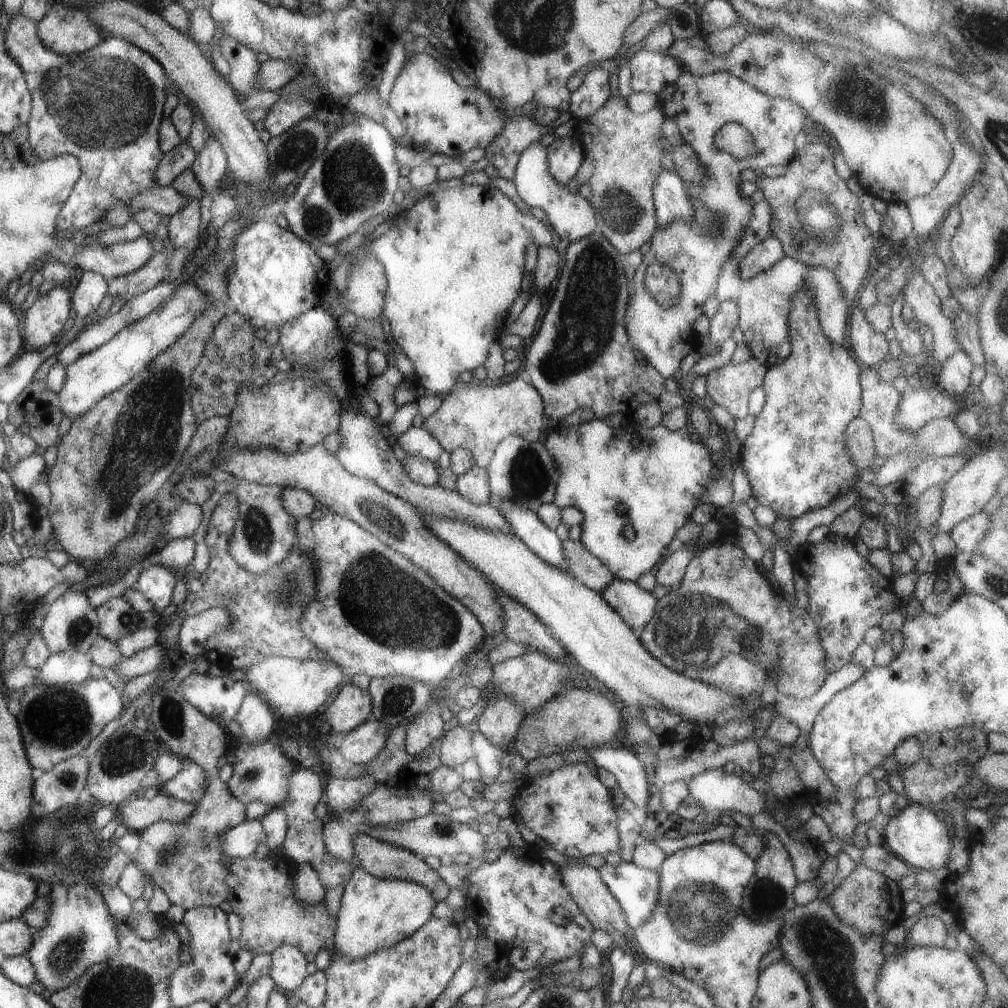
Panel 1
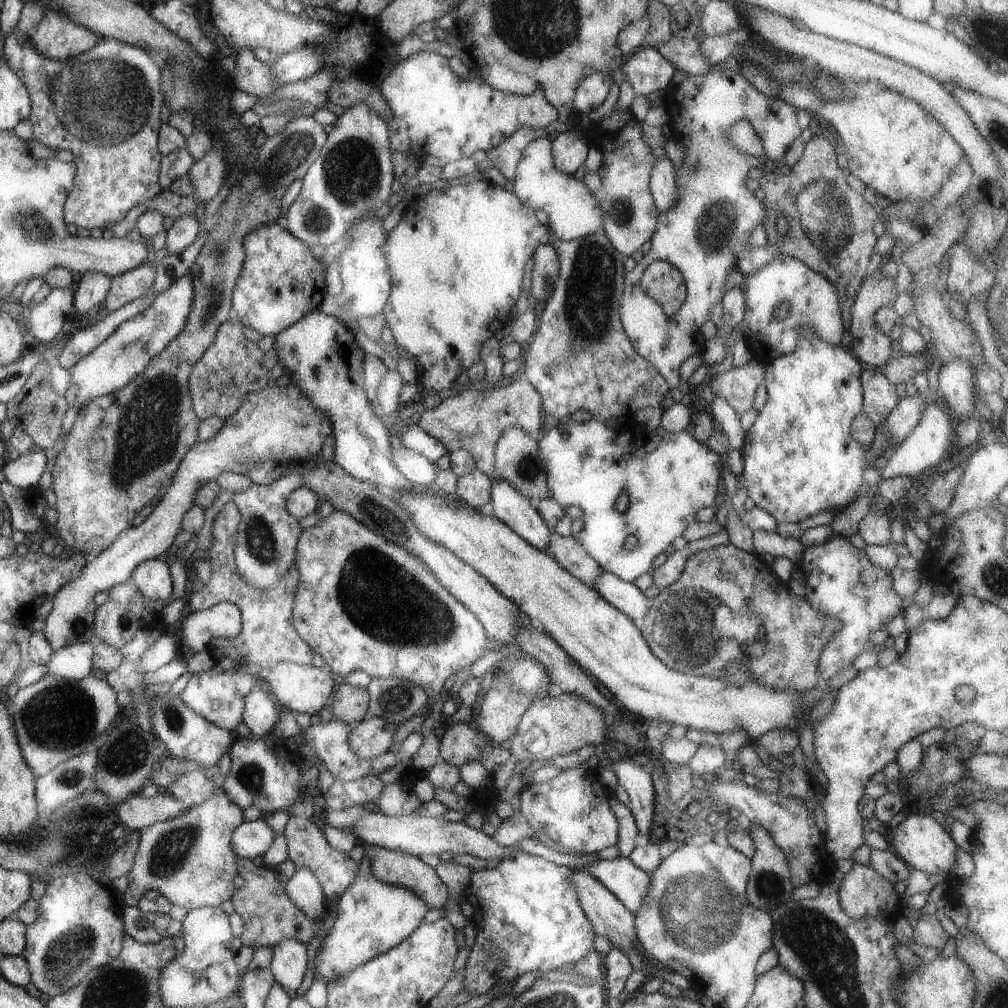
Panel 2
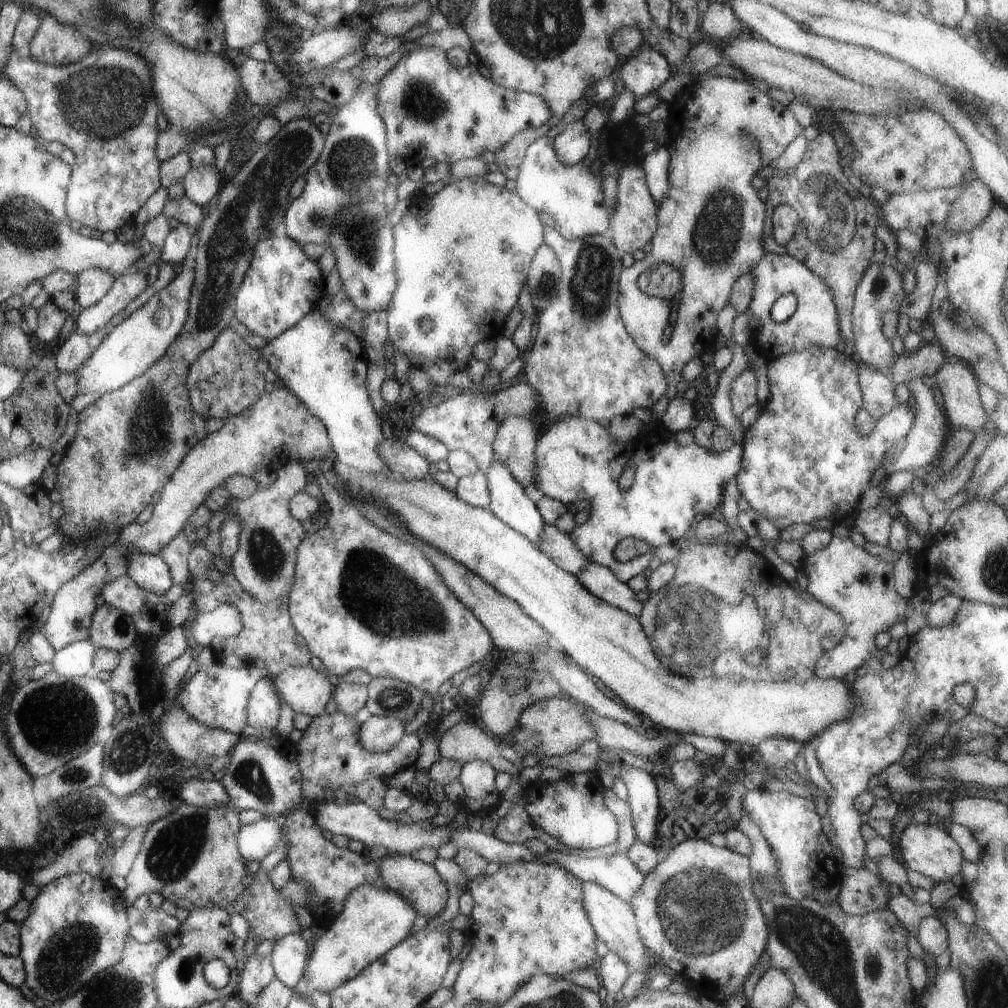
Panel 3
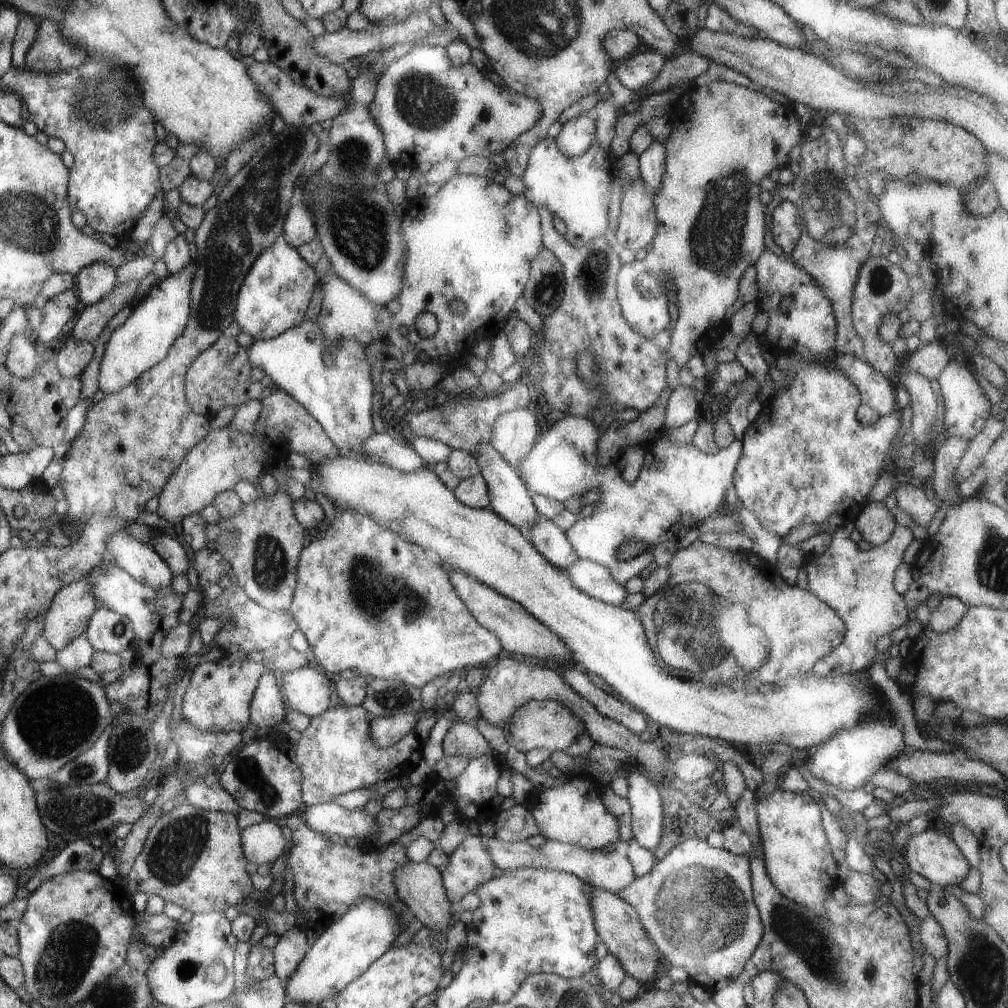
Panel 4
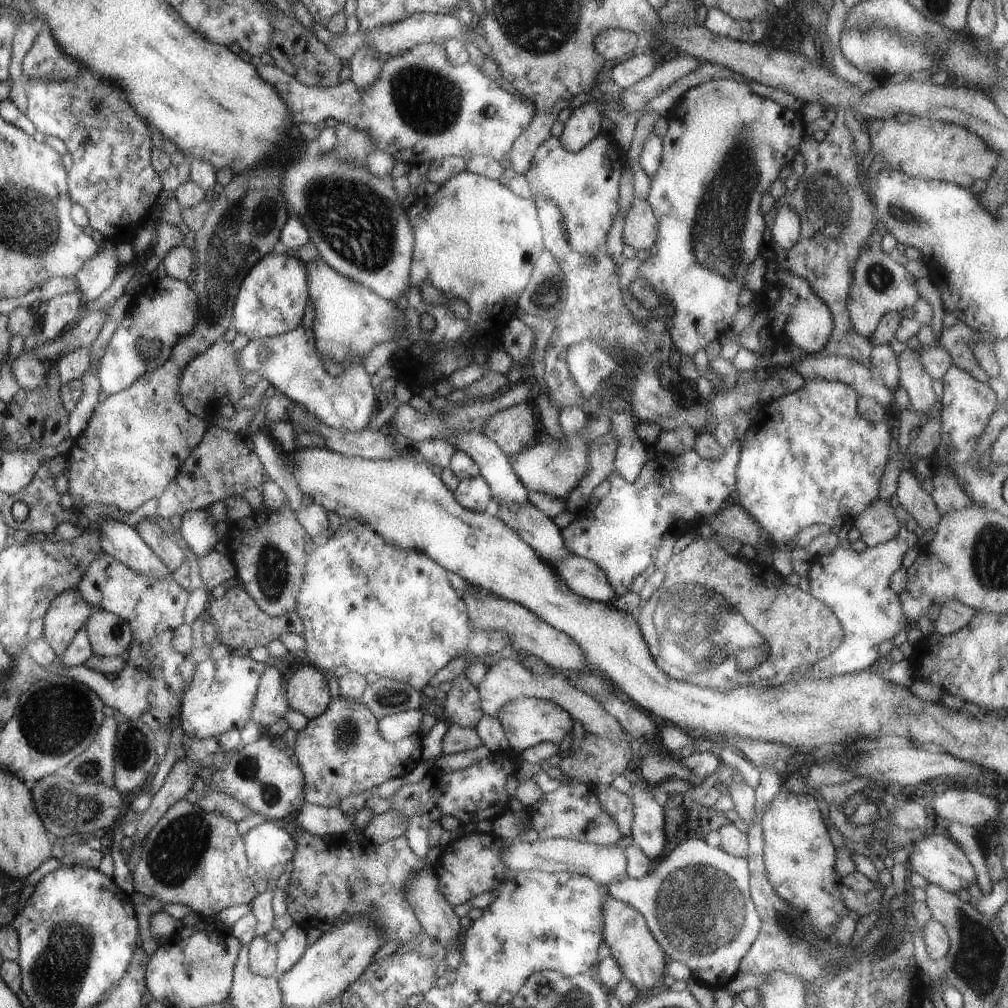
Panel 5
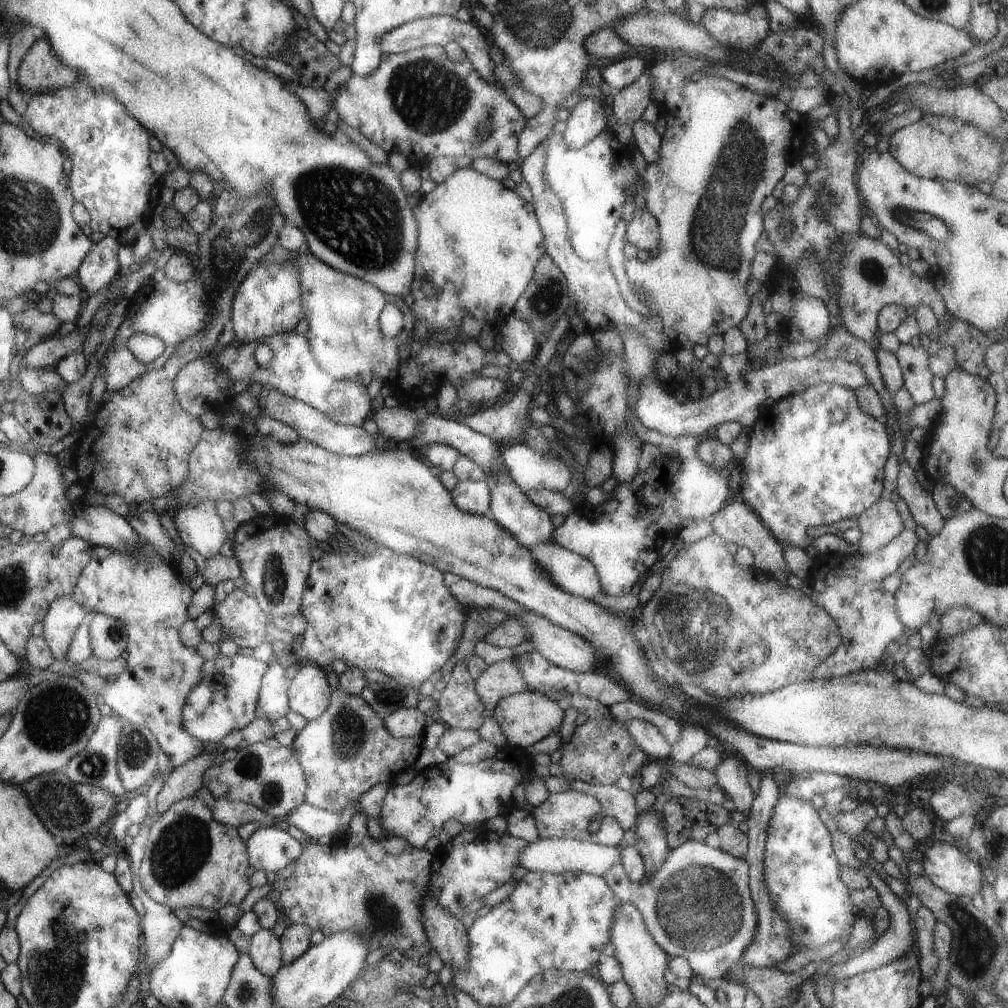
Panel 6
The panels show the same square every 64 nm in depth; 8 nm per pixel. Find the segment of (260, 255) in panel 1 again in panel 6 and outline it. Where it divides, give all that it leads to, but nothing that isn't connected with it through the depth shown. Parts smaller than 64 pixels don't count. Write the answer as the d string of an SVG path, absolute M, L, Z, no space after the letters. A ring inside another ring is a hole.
M285 261L281 264L255 264L238 284L230 302L231 330L239 343L259 341L279 332L291 332L301 320L299 285L295 269Z

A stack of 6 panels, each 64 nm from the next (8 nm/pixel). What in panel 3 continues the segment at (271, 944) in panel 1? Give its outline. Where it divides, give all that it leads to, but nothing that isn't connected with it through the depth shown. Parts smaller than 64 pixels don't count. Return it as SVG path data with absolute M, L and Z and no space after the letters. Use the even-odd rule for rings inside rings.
M244 864L244 874L250 875L253 880L251 884L244 887L242 893L230 904L235 913L240 914L248 924L248 936L254 938L257 942L269 940L275 942L282 936L289 933L299 933L301 930L295 919L291 906L287 899L280 897L278 891L273 888L268 875L257 870L256 873L249 873Z

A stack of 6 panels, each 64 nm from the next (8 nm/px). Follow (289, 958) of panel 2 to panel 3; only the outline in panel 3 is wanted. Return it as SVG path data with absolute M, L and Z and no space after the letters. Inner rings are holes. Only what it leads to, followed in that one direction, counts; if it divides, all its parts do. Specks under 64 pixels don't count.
M289 933L276 940L269 954L274 978L293 990L303 972L309 951L299 933Z

